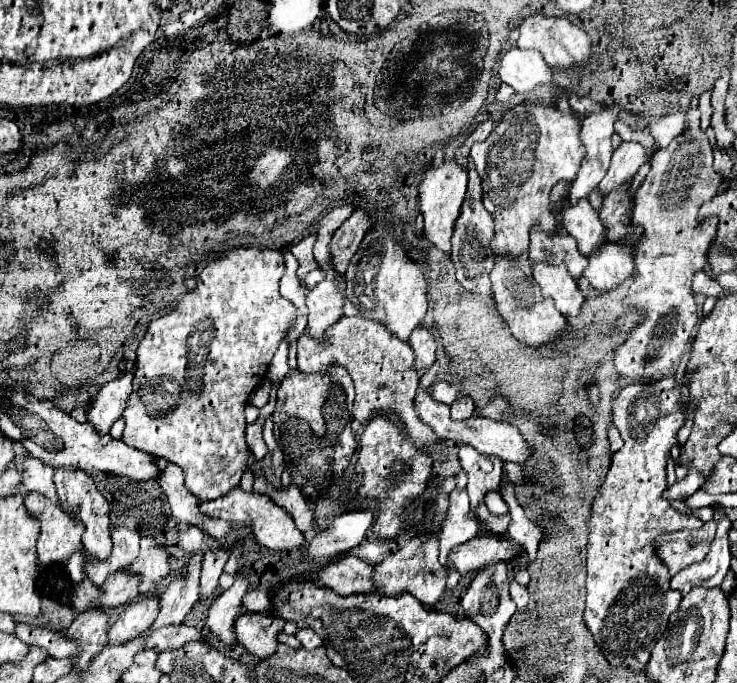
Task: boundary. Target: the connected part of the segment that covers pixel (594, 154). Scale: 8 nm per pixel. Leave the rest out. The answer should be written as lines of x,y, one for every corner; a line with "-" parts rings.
605,107
603,111
585,117
583,129
581,129
581,139
587,147
587,153
585,153
585,157
581,161
581,169
573,181
571,201
587,197
591,193
591,189
605,177
611,155
613,155
611,135
615,133
613,123
615,123
617,113
619,113
617,107

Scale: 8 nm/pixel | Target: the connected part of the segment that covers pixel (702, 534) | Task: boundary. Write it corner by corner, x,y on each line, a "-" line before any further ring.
713,521
703,523
703,527
697,531
665,533
655,541
655,555
661,559
661,563
669,569
669,575
673,577
681,569
699,563
709,553
713,537
715,537

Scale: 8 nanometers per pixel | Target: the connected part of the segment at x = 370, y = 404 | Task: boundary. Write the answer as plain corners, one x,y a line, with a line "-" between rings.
343,317
337,325
333,325
333,341
329,345
317,345
317,341
305,337
305,333
299,337
299,355
297,365
305,373
315,371
327,371
329,363
343,365
353,383
355,383
355,409
353,417
361,423
369,421
373,413
389,413
399,415
399,419
405,423
407,435
415,445
421,445
423,449
429,449
429,455
437,461
443,461
447,457
447,449
439,447
435,441
435,433
429,429
429,425
421,423
419,417
413,413
413,397
417,391
417,371
413,369
413,351
405,341
399,341
393,337
393,333
383,327
381,323
363,319
363,317

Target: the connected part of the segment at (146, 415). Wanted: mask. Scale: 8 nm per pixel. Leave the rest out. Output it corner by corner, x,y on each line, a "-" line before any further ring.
233,249
223,259
211,261
197,277
195,289
189,291
171,313
151,321
139,343
133,393
123,413
123,441
179,465
185,473
185,487
197,497
217,499
229,493
239,485
247,469
249,447
245,441
247,423
243,409
251,391
265,379
267,367
283,341
283,333
295,319
295,307
279,293
283,273
285,259
281,251

